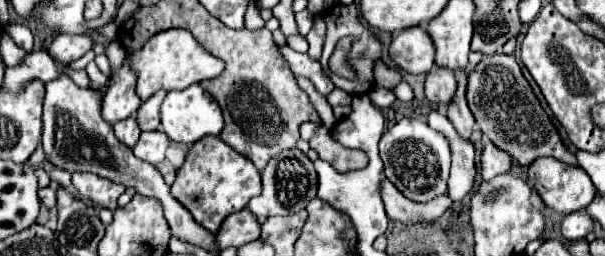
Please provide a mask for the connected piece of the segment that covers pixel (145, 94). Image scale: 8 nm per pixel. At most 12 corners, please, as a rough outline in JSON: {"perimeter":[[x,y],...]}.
{"perimeter":[[191,32],[155,34],[127,60],[143,102],[217,78],[223,60]]}

